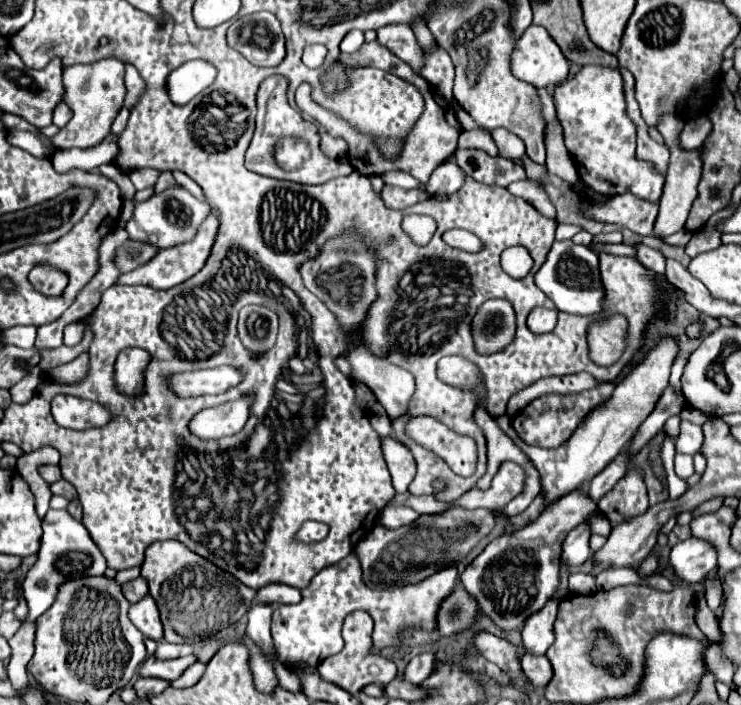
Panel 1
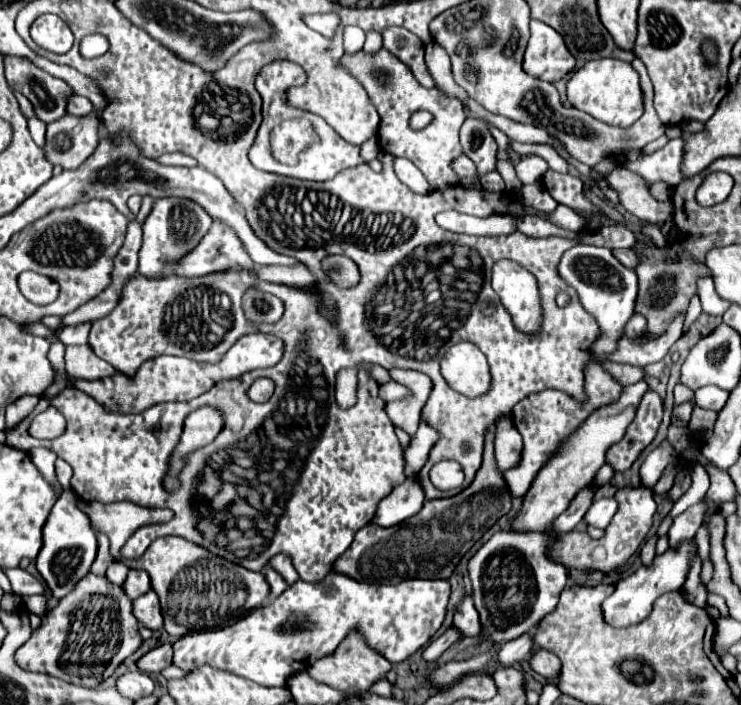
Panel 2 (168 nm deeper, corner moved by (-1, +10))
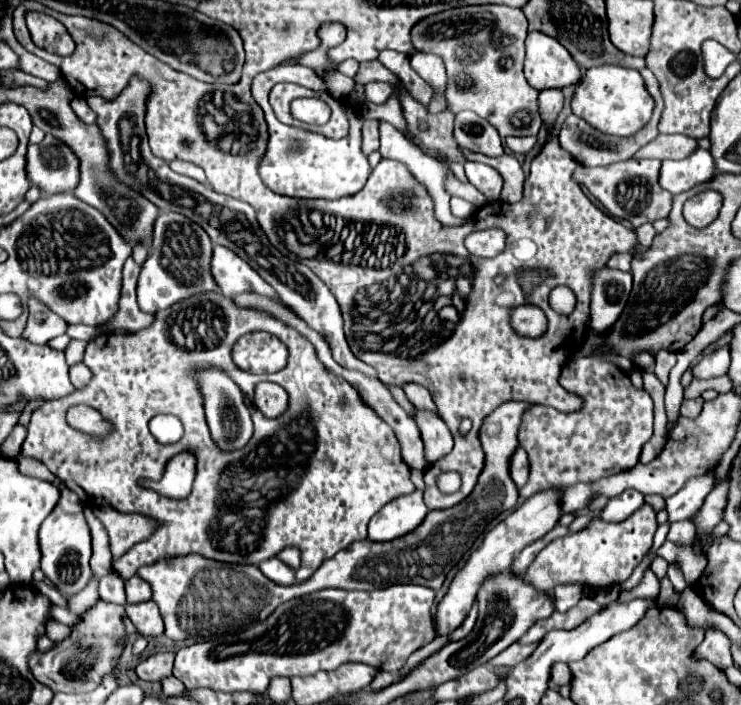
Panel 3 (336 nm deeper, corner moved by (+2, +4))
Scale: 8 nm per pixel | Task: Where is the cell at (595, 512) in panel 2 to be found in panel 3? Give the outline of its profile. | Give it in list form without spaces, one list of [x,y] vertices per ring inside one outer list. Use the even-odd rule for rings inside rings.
[[[627,490],[607,502],[607,506],[601,512],[601,518],[607,522],[621,522],[631,516],[631,512],[639,510],[643,506],[643,494],[635,490]]]

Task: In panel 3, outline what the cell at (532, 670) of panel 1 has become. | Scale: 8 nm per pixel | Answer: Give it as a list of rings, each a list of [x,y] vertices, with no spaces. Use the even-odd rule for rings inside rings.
[[[555,664],[553,670],[551,670],[551,682],[557,684],[557,686],[563,686],[563,684],[569,684],[571,682],[571,670],[567,664]]]

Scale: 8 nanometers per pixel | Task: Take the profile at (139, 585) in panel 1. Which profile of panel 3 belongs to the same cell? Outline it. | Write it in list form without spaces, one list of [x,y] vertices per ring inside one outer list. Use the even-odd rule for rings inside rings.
[[[133,576],[131,580],[125,582],[125,592],[127,592],[127,602],[131,602],[131,604],[151,600],[151,586],[145,580],[141,580],[139,576]]]

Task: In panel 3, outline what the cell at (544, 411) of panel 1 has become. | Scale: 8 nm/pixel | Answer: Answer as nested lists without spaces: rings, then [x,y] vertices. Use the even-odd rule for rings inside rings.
[[[577,358],[568,364],[562,370],[559,383],[567,391],[583,398],[583,408],[579,412],[559,412],[551,406],[531,406],[523,414],[519,440],[529,454],[531,472],[529,482],[519,490],[519,502],[549,488],[571,486],[577,482],[595,482],[603,476],[619,474],[627,468],[633,468],[639,462],[643,444],[653,434],[653,400],[645,388],[635,388],[629,376],[619,370],[619,366],[599,358]]]

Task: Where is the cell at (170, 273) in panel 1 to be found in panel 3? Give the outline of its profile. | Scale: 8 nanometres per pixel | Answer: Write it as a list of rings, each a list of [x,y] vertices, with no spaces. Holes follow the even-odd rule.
[[[213,246],[211,272],[213,272],[213,278],[217,280],[223,296],[227,296],[227,298],[233,298],[243,292],[255,292],[255,294],[269,296],[269,298],[281,302],[277,292],[245,260],[235,256],[235,252],[231,252],[229,248]]]

